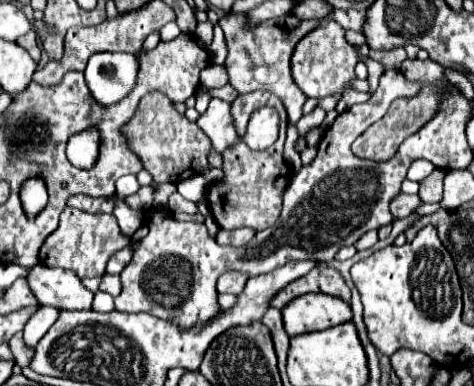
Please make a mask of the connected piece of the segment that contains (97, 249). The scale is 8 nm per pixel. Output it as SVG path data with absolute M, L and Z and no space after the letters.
M65 208L55 232L51 232L41 246L39 260L45 266L63 266L73 270L77 276L95 278L105 274L109 258L131 244L131 236L119 230L119 224L113 214L89 214L81 210Z

